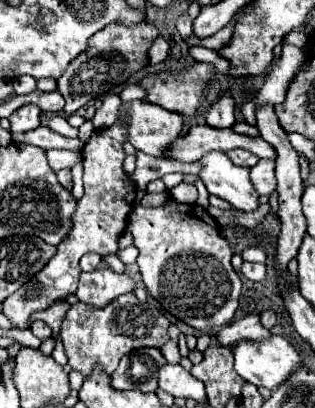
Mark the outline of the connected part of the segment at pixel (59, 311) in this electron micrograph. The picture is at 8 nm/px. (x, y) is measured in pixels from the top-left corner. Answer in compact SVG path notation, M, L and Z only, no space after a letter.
M66 301L55 302L51 307L46 310L34 313L28 325L31 325L35 320L42 320L44 322L62 322L70 305Z

